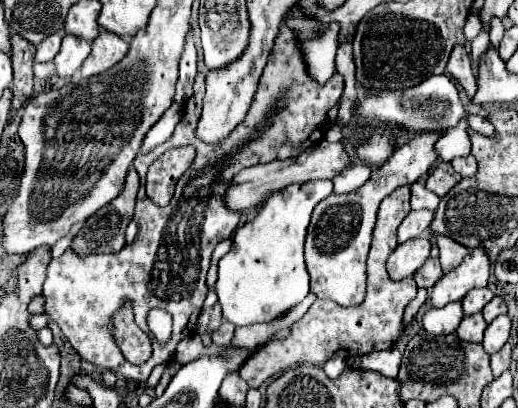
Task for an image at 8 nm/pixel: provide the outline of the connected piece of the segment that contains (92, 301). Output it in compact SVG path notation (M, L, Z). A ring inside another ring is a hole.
M288 16L280 24L276 44L270 52L268 64L266 64L264 74L260 78L260 86L254 94L252 106L250 106L244 122L240 122L240 126L236 126L236 130L232 130L232 134L228 134L228 138L224 138L224 142L216 142L216 146L208 146L206 142L200 142L194 134L196 132L196 122L198 122L200 112L202 112L202 98L204 98L204 90L206 90L206 86L204 86L206 74L198 72L196 82L194 82L194 94L190 98L194 102L194 118L182 118L182 122L176 126L172 138L168 142L164 142L162 146L158 146L154 152L146 154L146 160L140 160L140 154L136 156L134 168L140 174L140 184L142 186L138 191L138 200L136 200L134 209L134 220L138 222L138 234L136 234L136 240L132 242L132 246L124 246L116 254L88 254L88 256L80 256L72 248L68 248L60 258L54 258L48 264L48 278L46 278L44 290L42 290L42 294L46 298L46 314L60 326L62 334L68 338L68 342L74 346L74 350L84 360L88 360L88 362L92 362L100 368L112 370L114 374L118 374L122 378L128 378L132 382L134 380L148 380L150 372L158 364L170 362L174 358L178 342L182 338L196 333L200 308L202 308L202 302L204 302L206 290L208 290L206 288L206 272L208 272L208 266L210 266L210 256L214 252L214 246L220 240L230 238L240 224L242 212L230 210L224 204L224 194L226 194L228 186L232 184L232 178L248 166L254 166L254 164L260 164L260 162L272 162L272 160L286 160L286 158L292 158L296 154L302 154L306 148L316 144L316 130L318 130L318 140L322 140L324 134L336 124L336 114L338 114L338 104L340 104L340 96L342 96L342 88L344 88L344 78L342 78L342 74L336 72L326 84L318 84L308 74L308 68L304 66L300 36L296 34L296 30L288 28L286 20L288 20ZM186 144L192 144L196 148L194 176L182 174L176 182L176 190L174 190L172 200L168 202L168 206L160 208L146 196L146 190L144 190L146 170L154 162L152 158L158 158L164 150L168 150L172 146L186 146ZM126 298L132 298L136 322L152 338L152 344L154 344L152 358L148 362L144 362L142 366L134 366L134 364L126 362L122 352L118 348L114 348L114 340L112 340L112 334L110 334L112 332L110 316L120 308L120 304ZM152 308L162 308L172 316L172 336L166 342L166 346L160 346L158 340L148 330L146 318L148 318L148 312Z

